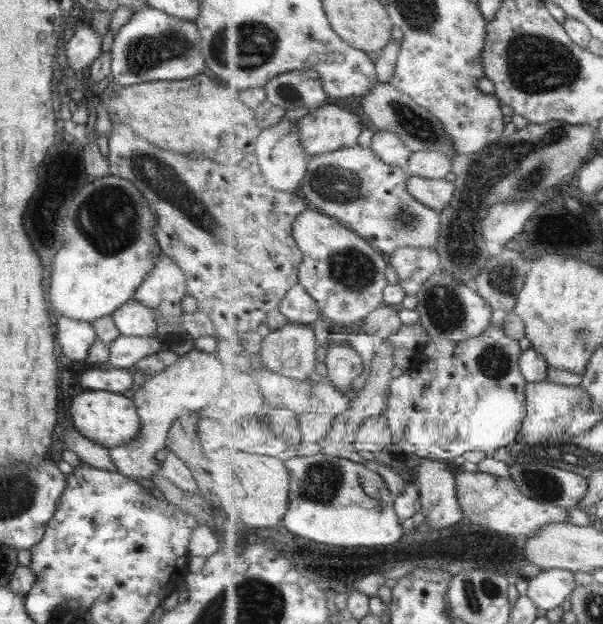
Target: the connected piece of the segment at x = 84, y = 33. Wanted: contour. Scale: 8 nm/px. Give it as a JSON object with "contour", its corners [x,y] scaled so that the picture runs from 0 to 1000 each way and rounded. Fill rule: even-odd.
{"contour":[[[146,30],[124,42],[121,56],[104,74],[114,109],[126,115],[146,107],[167,82],[167,64]]]}

